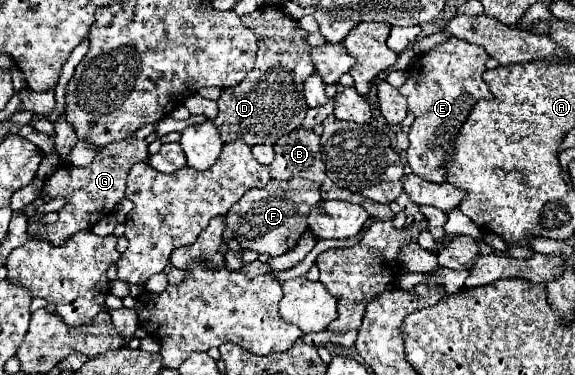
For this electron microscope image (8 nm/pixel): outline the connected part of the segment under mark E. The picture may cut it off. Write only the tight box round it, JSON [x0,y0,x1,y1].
[400,38,492,184]

